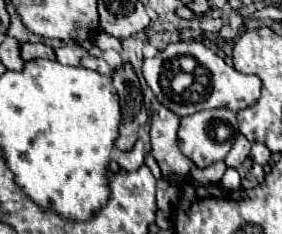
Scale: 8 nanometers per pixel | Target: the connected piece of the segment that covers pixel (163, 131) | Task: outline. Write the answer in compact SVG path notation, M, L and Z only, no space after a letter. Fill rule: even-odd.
M154 100L152 102L152 128L150 128L152 156L160 164L166 180L172 172L188 178L188 170L194 168L192 162L188 162L188 158L184 158L184 154L180 152L176 132L178 132L178 116Z

